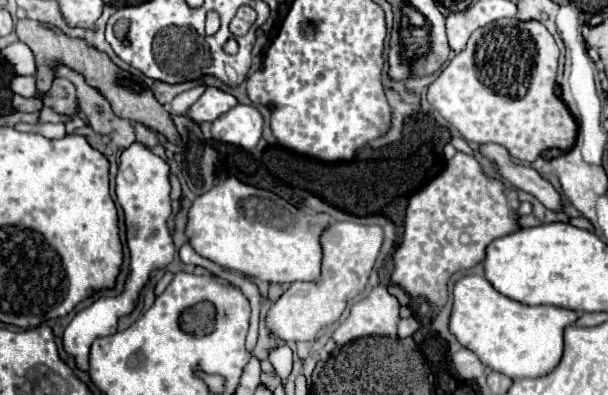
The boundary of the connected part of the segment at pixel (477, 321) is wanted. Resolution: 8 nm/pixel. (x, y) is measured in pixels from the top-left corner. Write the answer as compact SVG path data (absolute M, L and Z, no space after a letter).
M464 276L454 286L454 306L450 316L450 332L458 338L458 342L472 350L484 366L502 372L510 378L538 378L552 372L562 358L562 332L566 326L574 324L578 314L568 308L558 306L528 306L500 294L486 278L482 276Z

